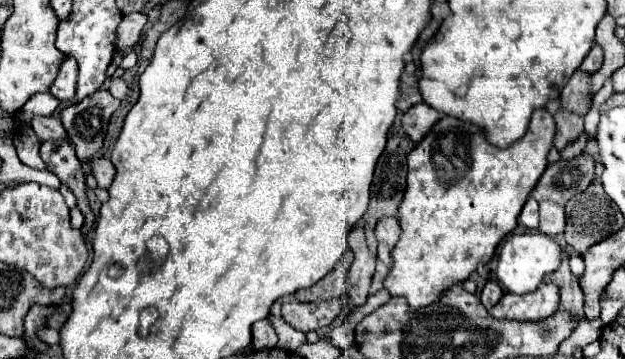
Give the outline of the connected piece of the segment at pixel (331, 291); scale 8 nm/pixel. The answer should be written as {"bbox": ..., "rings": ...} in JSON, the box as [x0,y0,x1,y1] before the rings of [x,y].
{"bbox":[293,248,353,302],"rings":[[[347,248],[345,256],[337,262],[337,268],[333,268],[327,276],[323,276],[315,286],[295,292],[295,294],[293,294],[295,300],[299,300],[299,302],[319,302],[319,300],[335,298],[337,294],[341,296],[341,294],[345,292],[343,278],[345,278],[347,268],[351,266],[351,262],[353,262],[353,252]]]}

